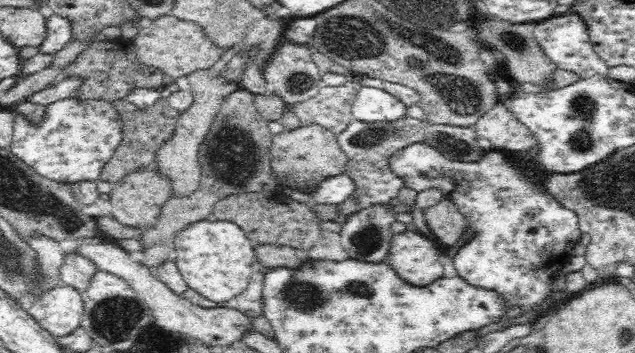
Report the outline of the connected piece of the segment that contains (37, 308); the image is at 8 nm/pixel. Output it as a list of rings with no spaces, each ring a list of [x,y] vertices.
[[[67,285],[43,292],[28,312],[44,330],[64,336],[80,327],[83,304],[79,290]]]

